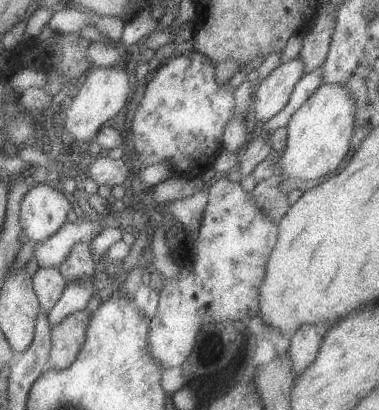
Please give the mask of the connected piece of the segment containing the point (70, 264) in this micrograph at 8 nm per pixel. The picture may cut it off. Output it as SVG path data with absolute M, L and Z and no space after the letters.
M78 242L71 247L66 260L57 267L68 284L72 281L89 279L94 276L94 266L90 244Z

